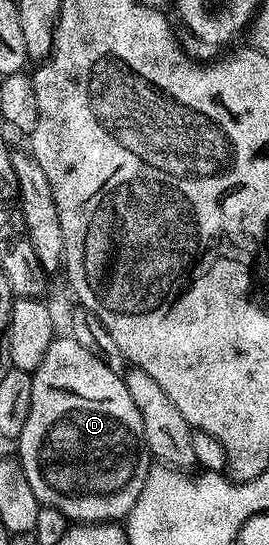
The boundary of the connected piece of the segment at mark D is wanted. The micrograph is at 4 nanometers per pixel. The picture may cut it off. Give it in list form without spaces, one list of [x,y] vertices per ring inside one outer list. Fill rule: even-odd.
[[[72,336],[54,337],[51,348],[47,348],[47,356],[43,356],[43,364],[39,364],[37,370],[32,371],[33,383],[31,384],[31,412],[27,412],[27,424],[23,424],[21,437],[16,439],[16,453],[23,472],[27,476],[27,484],[35,492],[38,502],[42,506],[54,506],[66,514],[74,523],[84,524],[87,522],[112,522],[124,519],[139,500],[139,492],[143,492],[143,484],[147,480],[151,469],[151,455],[149,445],[145,443],[143,432],[143,420],[139,416],[139,408],[135,408],[135,400],[131,400],[131,392],[127,392],[127,384],[124,377],[118,371],[112,370],[104,358],[93,353],[88,346],[79,344]]]

